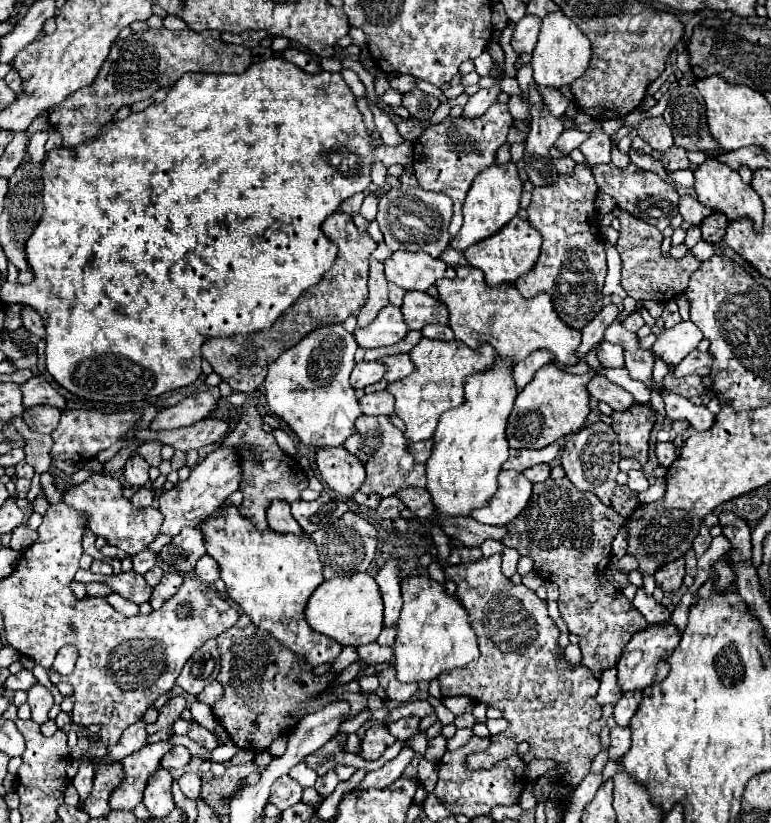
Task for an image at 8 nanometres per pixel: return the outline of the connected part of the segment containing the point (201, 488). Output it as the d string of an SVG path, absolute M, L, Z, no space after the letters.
M214 449L208 457L198 463L186 481L178 481L170 491L162 491L158 497L158 509L164 515L160 533L178 535L182 527L196 527L202 519L210 517L236 489L240 483L240 465L234 449Z

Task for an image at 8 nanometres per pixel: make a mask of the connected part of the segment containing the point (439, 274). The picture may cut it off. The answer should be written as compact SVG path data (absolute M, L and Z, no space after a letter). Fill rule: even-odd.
M418 251L392 253L392 257L384 261L384 267L386 267L386 279L406 291L410 289L426 291L440 279L456 277L456 271L448 267L444 261Z

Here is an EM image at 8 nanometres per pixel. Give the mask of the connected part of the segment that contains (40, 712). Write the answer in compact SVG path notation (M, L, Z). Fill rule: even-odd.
M34 683L28 689L28 705L32 709L32 721L36 721L38 725L42 725L48 719L50 707L54 705L54 699L52 699L50 689L46 689L40 683Z

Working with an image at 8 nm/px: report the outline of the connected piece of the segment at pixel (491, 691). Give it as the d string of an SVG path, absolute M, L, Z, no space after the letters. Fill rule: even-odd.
M500 555L480 559L470 565L448 565L444 569L446 579L456 583L456 599L470 615L470 625L478 637L480 657L466 665L466 669L458 669L458 673L442 673L438 677L440 691L444 697L466 695L476 703L486 703L488 707L500 709L502 717L508 719L508 727L492 737L492 743L486 751L470 755L466 761L466 769L484 769L496 765L502 757L514 755L516 745L520 741L530 743L530 755L522 759L528 763L530 759L554 759L560 763L560 783L564 785L566 793L570 793L590 771L590 761L600 753L598 737L588 733L588 723L602 717L602 707L596 703L598 693L598 679L586 669L584 665L570 667L558 649L558 635L560 629L556 627L554 619L548 615L546 601L538 599L534 591L526 589L524 585L514 585L502 571L500 571Z

